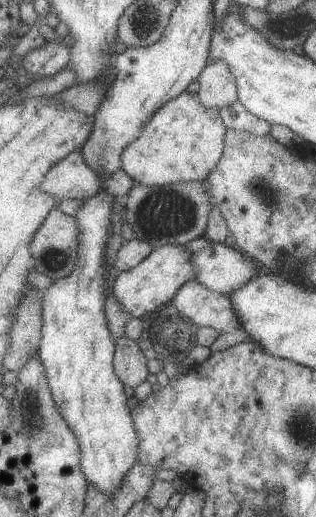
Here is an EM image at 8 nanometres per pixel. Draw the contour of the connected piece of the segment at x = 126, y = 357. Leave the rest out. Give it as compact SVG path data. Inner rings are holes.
M122 335L122 337L118 337L116 347L113 367L122 383L134 388L147 381L149 375L148 360L142 353L138 341L128 339L128 337Z

